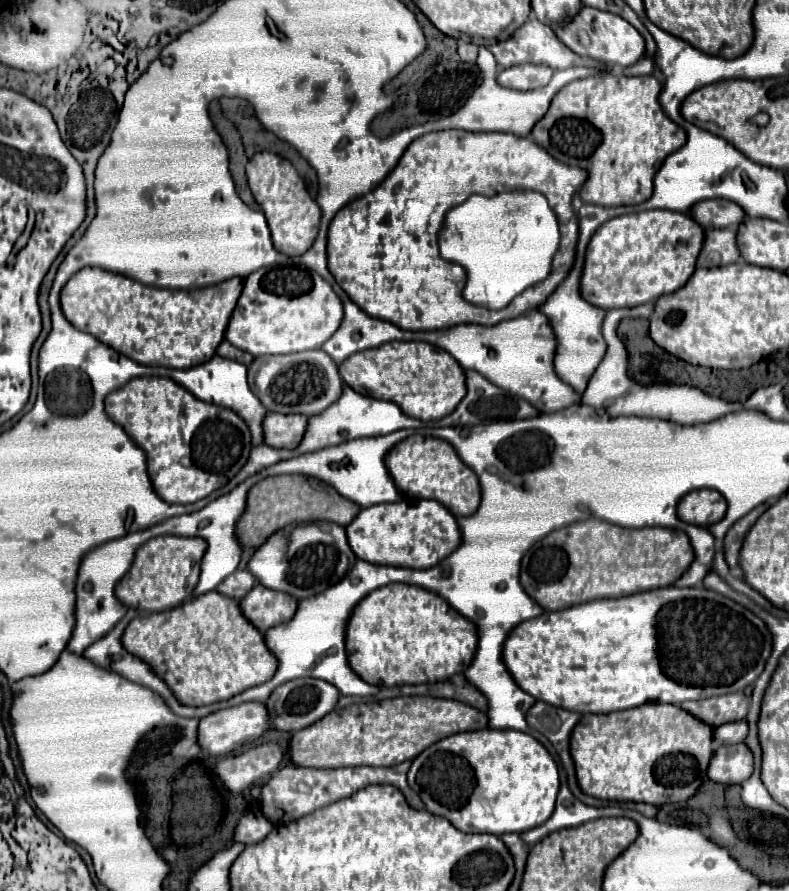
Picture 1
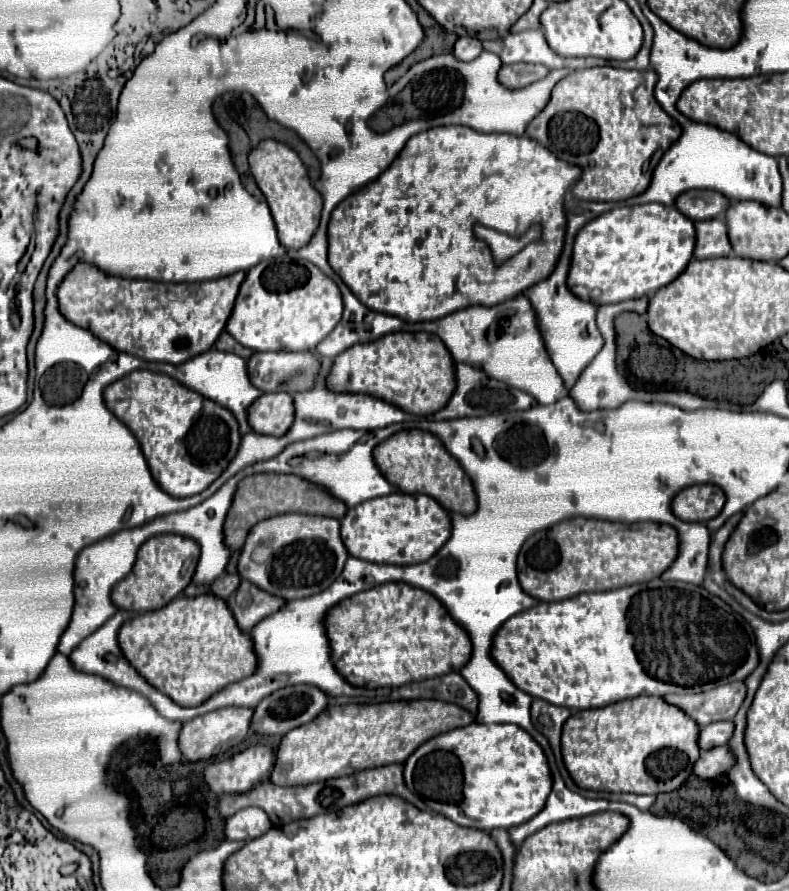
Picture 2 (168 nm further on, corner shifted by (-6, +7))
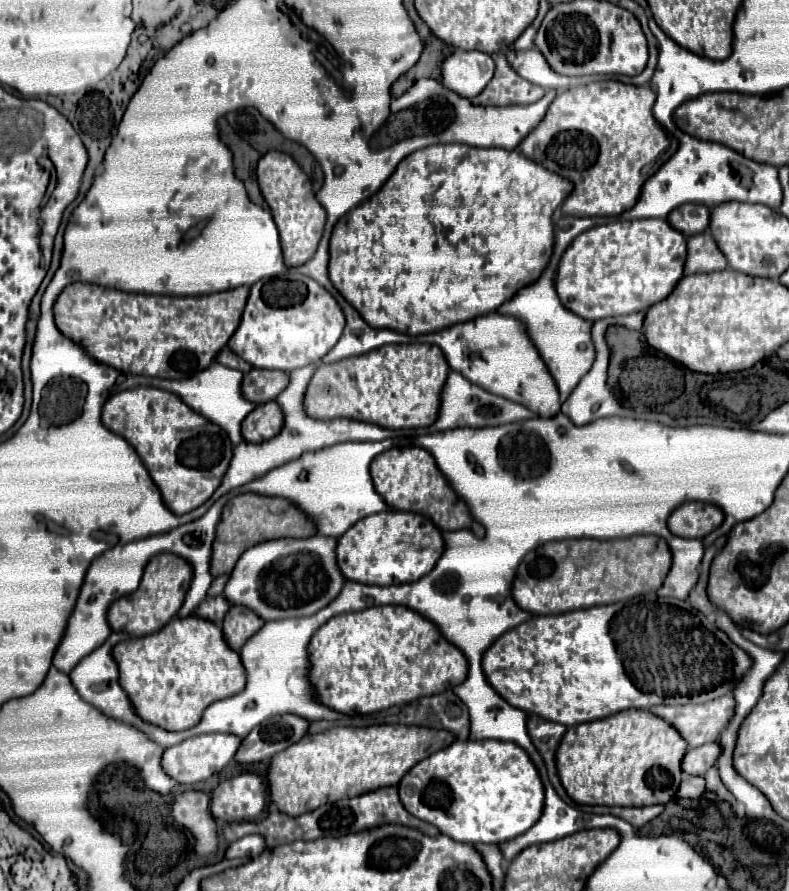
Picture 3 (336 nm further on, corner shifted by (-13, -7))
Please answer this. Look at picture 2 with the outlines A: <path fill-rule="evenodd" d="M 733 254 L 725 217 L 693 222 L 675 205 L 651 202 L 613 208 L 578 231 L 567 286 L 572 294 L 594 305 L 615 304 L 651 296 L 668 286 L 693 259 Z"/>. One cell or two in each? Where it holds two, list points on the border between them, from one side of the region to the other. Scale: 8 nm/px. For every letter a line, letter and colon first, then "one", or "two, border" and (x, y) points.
A: two, border (694, 222), (695, 245), (693, 258)

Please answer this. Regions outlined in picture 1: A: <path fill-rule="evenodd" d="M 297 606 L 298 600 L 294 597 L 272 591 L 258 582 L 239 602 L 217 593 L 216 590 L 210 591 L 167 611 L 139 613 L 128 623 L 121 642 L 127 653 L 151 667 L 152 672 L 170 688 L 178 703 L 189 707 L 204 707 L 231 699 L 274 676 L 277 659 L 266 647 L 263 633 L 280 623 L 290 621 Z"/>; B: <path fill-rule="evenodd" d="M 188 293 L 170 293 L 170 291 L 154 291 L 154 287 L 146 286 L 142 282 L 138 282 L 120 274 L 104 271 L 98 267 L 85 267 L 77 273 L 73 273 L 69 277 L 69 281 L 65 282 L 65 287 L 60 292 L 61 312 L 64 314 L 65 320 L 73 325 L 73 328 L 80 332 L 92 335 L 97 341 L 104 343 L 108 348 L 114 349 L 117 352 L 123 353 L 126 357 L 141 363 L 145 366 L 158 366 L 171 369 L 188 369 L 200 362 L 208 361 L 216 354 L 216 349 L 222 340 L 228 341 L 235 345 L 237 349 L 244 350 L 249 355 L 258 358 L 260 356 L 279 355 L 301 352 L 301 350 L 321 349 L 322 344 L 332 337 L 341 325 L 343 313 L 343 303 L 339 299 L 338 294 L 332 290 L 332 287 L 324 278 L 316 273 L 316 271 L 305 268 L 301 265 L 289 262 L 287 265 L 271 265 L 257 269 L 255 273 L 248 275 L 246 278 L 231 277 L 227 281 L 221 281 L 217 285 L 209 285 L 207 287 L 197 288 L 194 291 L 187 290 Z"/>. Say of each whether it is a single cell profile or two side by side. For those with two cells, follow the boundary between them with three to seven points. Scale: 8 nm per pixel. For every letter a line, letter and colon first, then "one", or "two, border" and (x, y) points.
A: two, border (239, 602), (241, 613), (262, 634)
B: two, border (243, 278), (241, 292), (231, 311), (224, 331), (225, 339)

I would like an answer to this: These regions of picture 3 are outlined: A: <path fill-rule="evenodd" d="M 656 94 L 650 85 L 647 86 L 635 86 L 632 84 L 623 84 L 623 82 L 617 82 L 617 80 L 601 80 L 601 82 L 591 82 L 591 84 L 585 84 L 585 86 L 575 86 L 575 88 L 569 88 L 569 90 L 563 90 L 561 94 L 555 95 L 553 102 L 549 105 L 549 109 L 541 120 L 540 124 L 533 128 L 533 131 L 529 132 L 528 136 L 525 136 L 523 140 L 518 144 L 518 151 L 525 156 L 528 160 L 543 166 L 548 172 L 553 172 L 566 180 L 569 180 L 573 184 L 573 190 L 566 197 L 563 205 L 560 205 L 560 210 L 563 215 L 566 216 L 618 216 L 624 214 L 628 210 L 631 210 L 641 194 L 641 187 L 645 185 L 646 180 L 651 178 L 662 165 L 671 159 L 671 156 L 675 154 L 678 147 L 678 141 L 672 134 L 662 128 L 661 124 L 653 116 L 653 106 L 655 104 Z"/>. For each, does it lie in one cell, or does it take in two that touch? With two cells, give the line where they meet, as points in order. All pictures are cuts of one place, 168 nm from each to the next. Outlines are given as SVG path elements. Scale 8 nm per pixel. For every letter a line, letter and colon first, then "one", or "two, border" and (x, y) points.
A: one

